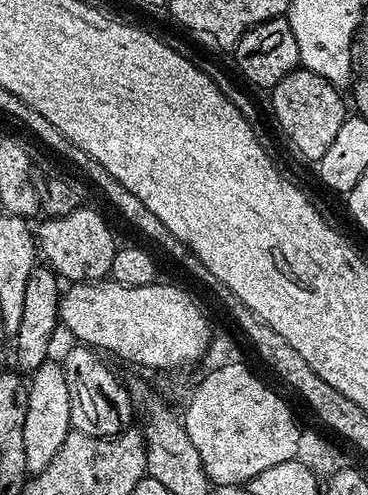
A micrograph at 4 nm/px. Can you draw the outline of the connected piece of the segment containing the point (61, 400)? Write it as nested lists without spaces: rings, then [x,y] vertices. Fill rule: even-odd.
[[[47,361],[36,371],[31,372],[27,384],[28,400],[24,410],[22,425],[22,445],[26,445],[26,461],[29,472],[35,473],[46,469],[54,461],[54,453],[66,441],[68,432],[73,430],[70,413],[70,389],[66,389],[66,373],[59,362]]]

